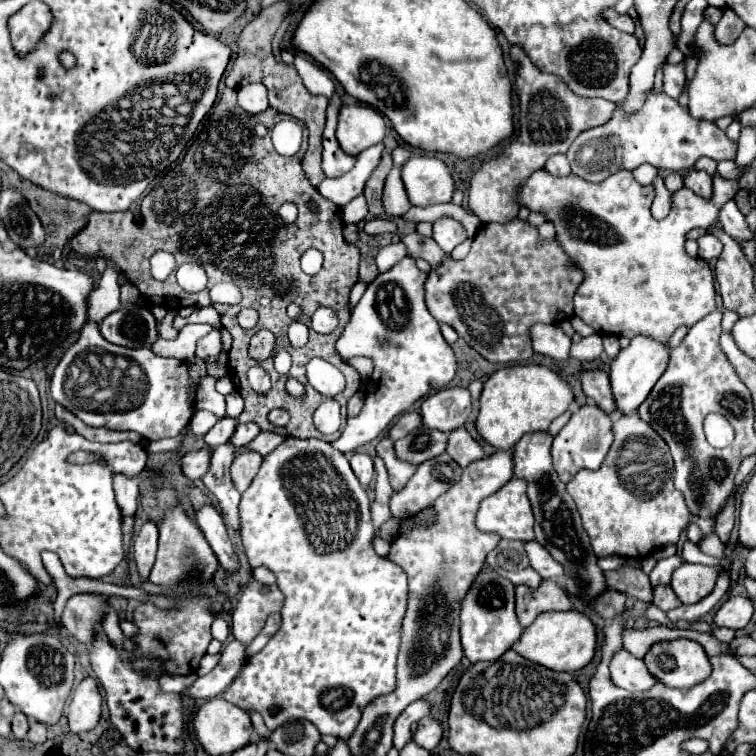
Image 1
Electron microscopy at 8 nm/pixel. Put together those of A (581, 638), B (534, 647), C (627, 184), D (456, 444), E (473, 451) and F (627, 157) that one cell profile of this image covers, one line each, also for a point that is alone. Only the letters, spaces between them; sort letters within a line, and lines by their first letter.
A B
C
D E
F

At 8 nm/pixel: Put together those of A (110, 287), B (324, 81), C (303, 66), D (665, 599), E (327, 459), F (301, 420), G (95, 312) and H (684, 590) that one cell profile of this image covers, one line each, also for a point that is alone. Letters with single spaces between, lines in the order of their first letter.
A G
B C
D
E
F
H

